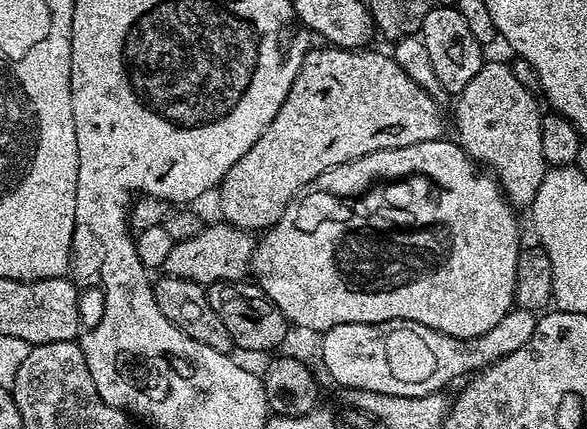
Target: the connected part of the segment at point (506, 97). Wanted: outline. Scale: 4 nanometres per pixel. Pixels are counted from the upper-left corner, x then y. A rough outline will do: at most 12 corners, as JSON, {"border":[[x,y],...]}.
{"border":[[484,60],[458,93],[457,144],[531,206],[549,168],[532,90]]}

